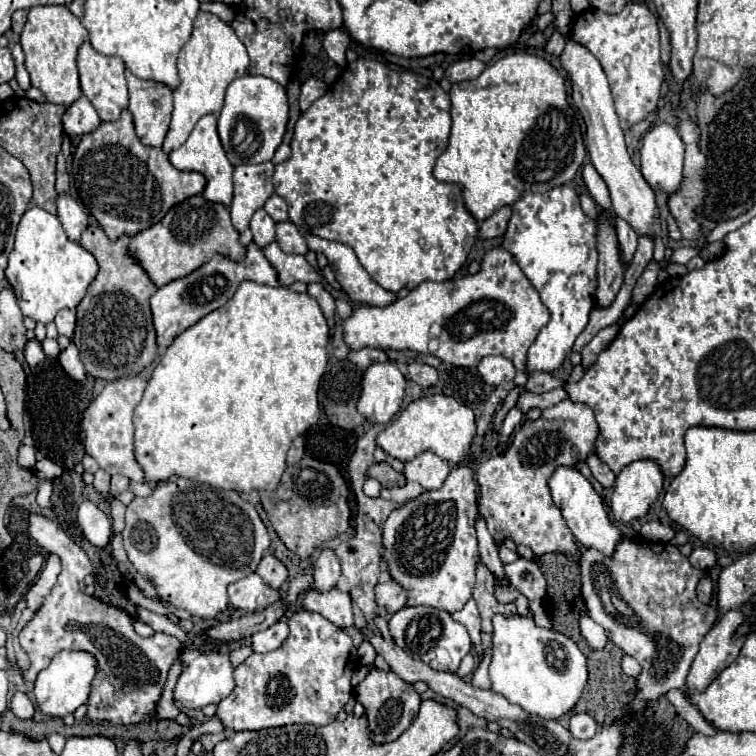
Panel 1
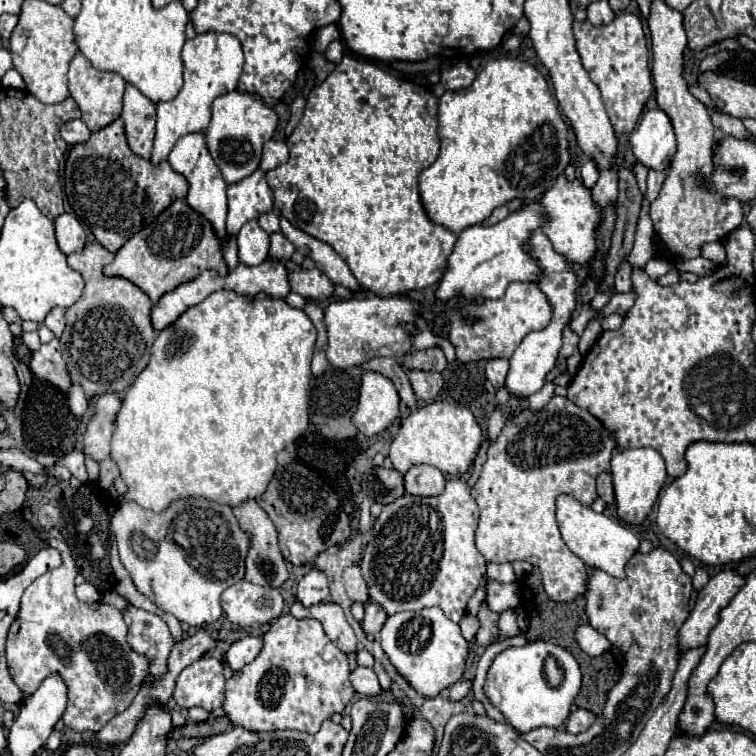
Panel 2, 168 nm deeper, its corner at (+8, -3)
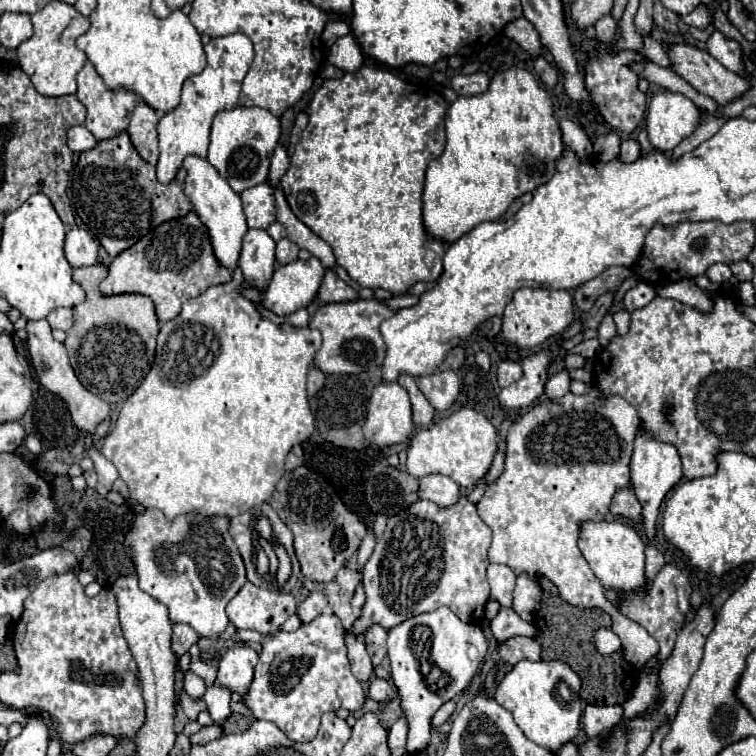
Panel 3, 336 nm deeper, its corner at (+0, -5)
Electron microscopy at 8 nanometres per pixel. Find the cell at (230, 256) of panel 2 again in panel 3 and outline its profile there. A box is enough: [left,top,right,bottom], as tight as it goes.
[99,266,321,520]

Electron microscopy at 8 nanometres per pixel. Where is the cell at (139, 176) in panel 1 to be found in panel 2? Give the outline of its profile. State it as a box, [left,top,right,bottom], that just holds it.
[63,118,189,252]

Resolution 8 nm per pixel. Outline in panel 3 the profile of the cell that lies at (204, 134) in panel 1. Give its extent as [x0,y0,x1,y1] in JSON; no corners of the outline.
[183,156,249,270]

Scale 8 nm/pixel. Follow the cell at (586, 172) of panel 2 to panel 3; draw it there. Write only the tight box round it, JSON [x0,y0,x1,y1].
[593,132,621,162]

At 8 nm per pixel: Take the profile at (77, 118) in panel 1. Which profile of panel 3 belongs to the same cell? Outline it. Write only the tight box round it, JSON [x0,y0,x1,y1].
[67,126,97,152]

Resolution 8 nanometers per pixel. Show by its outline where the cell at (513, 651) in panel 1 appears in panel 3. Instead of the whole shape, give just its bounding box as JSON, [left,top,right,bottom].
[495,660,583,754]

